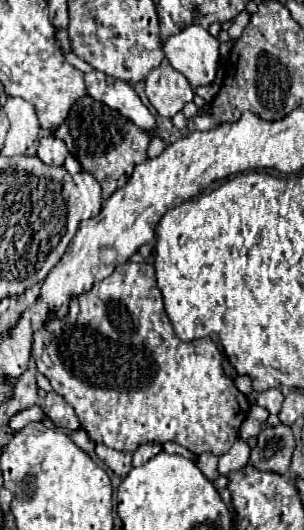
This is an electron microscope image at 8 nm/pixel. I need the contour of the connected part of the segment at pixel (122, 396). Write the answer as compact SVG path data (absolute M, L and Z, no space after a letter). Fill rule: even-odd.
M124 262L124 264L118 264L116 270L104 278L102 282L94 284L94 288L78 298L72 298L70 300L70 312L66 318L62 320L50 320L48 324L44 324L44 328L40 328L38 332L34 332L34 346L32 346L32 356L36 360L36 366L38 366L38 372L42 372L54 392L58 392L76 412L78 420L80 420L80 426L88 432L88 436L96 442L96 444L106 444L110 448L116 448L116 450L124 450L124 452L136 452L136 448L140 444L146 444L146 442L178 442L182 446L186 446L188 450L192 450L194 454L202 454L202 452L212 452L216 456L220 454L226 454L230 450L230 446L236 442L236 436L238 436L238 430L240 430L240 424L246 420L248 416L248 410L250 410L250 402L248 398L236 388L234 380L228 378L222 370L222 352L218 350L218 346L210 340L210 338L198 338L198 340L192 340L192 342L182 342L176 334L174 334L174 328L164 312L164 302L162 302L162 292L156 284L156 272L154 272L154 264L146 264L146 262Z

